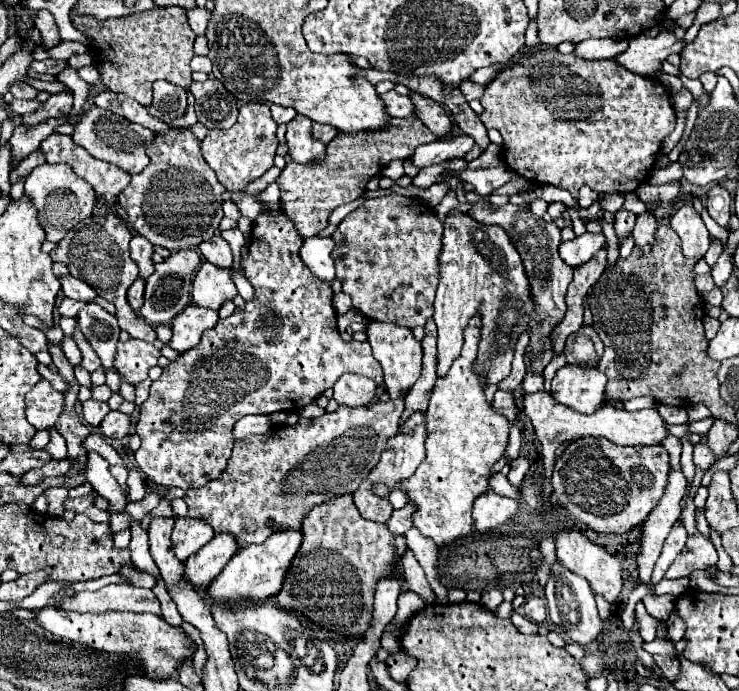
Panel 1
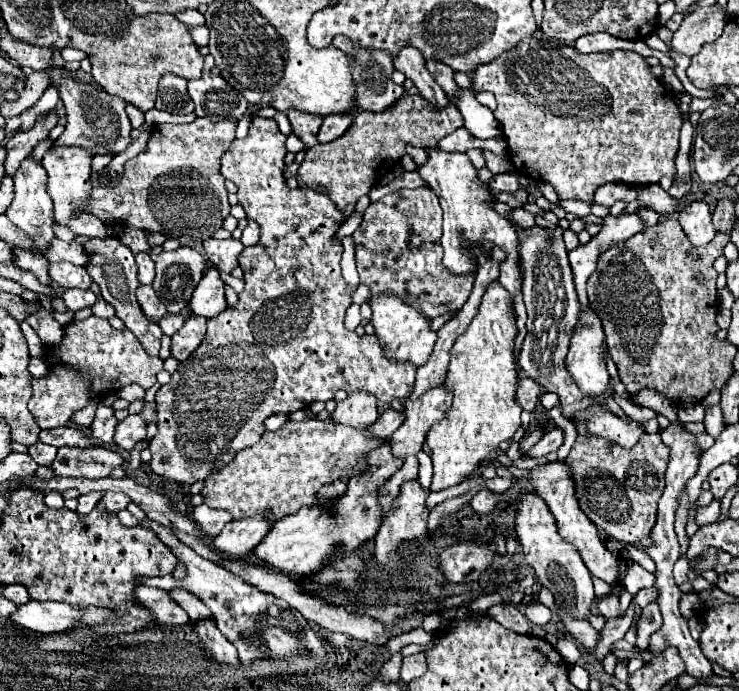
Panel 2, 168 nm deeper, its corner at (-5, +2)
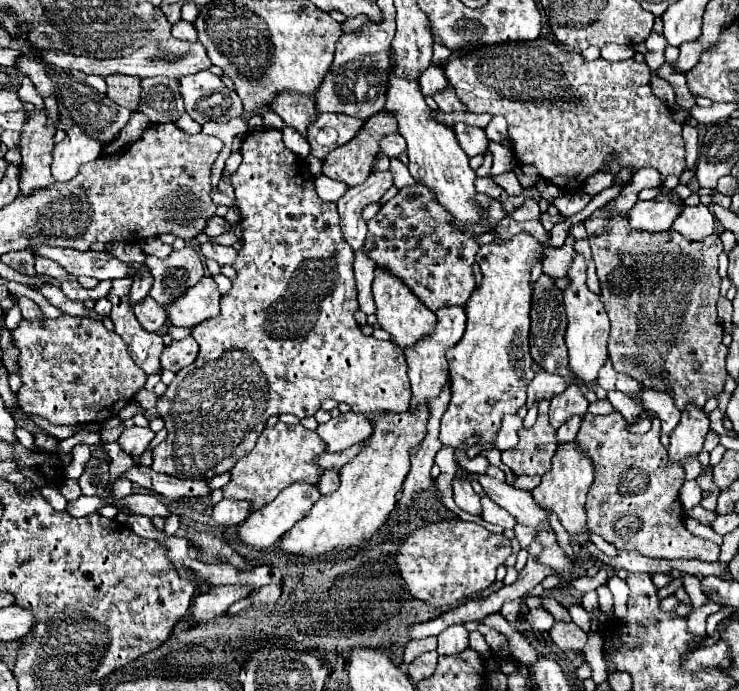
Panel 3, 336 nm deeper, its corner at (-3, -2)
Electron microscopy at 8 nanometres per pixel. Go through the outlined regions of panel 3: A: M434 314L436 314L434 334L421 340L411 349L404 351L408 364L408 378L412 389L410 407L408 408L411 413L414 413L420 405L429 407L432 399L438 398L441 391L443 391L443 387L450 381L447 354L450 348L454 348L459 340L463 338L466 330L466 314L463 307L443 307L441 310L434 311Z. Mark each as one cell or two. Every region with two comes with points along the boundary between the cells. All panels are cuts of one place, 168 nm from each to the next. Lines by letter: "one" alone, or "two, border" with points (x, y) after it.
A: one

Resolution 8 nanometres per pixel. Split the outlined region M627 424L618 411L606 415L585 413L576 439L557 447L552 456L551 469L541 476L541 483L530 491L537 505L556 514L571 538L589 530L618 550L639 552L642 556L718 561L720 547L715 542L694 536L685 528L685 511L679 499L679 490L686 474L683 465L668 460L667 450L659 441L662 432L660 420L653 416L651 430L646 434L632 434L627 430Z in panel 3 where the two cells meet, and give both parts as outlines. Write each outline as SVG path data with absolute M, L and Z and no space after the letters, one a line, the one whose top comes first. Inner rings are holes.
M618 411L606 415L587 412L582 417L574 441L579 451L591 459L594 471L594 479L585 501L588 530L618 550L639 552L642 556L656 559L690 558L697 561L718 561L720 547L715 542L694 536L685 528L685 511L679 499L679 490L684 484L686 474L683 465L668 460L667 450L659 441L659 434L662 432L660 420L653 416L651 430L646 434L632 434L627 430L627 424Z
M573 441L557 447L552 456L551 469L541 476L541 483L530 492L537 505L544 508L545 511L556 514L556 518L560 520L560 524L563 525L563 529L569 534L569 537L575 538L588 531L585 501L593 479L594 471L591 459L579 451Z

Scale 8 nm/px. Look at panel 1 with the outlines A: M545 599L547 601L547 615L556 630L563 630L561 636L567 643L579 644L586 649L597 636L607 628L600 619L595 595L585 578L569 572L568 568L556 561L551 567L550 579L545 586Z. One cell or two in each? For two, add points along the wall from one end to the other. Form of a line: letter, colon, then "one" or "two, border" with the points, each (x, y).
A: one

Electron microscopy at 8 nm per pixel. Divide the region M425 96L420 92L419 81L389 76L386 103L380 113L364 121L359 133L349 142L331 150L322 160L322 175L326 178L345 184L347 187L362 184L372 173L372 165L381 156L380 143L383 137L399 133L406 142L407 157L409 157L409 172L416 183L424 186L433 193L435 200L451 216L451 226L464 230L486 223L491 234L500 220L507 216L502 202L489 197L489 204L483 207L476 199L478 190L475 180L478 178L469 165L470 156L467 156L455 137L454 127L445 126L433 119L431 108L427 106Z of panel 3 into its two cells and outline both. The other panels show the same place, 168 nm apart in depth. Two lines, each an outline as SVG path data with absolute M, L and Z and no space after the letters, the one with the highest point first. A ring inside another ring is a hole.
M389 76L386 103L384 110L396 115L398 133L403 136L409 157L409 172L416 183L424 186L433 193L435 200L451 216L451 226L464 230L486 223L491 234L500 220L507 216L502 202L489 197L489 204L483 207L476 199L478 190L475 188L475 180L478 178L469 165L470 156L467 156L455 137L454 127L445 126L433 119L431 108L427 106L425 96L420 92L419 81Z
M385 111L371 116L364 121L364 126L359 129L359 133L351 138L349 142L331 150L330 154L322 160L322 175L326 178L345 184L347 187L362 184L369 178L372 173L372 165L376 159L381 156L380 143L383 137L390 134L398 133L398 125L396 123L396 115L392 112Z

